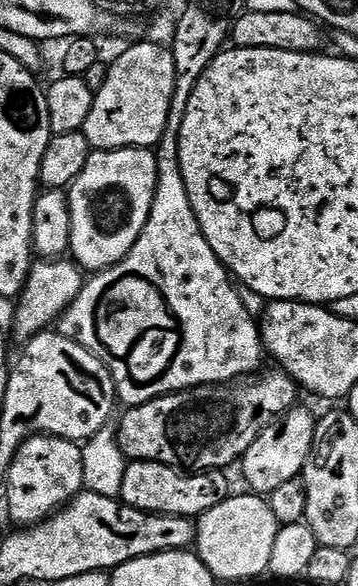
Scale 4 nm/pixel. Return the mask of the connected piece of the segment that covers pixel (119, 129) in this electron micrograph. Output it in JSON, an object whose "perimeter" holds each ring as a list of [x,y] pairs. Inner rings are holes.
{"perimeter":[[[148,41],[134,42],[125,48],[126,51],[110,65],[101,88],[96,88],[91,114],[88,115],[83,128],[93,151],[127,150],[135,147],[153,149],[157,147],[167,129],[168,111],[171,109],[176,85],[175,61],[170,48]]]}

